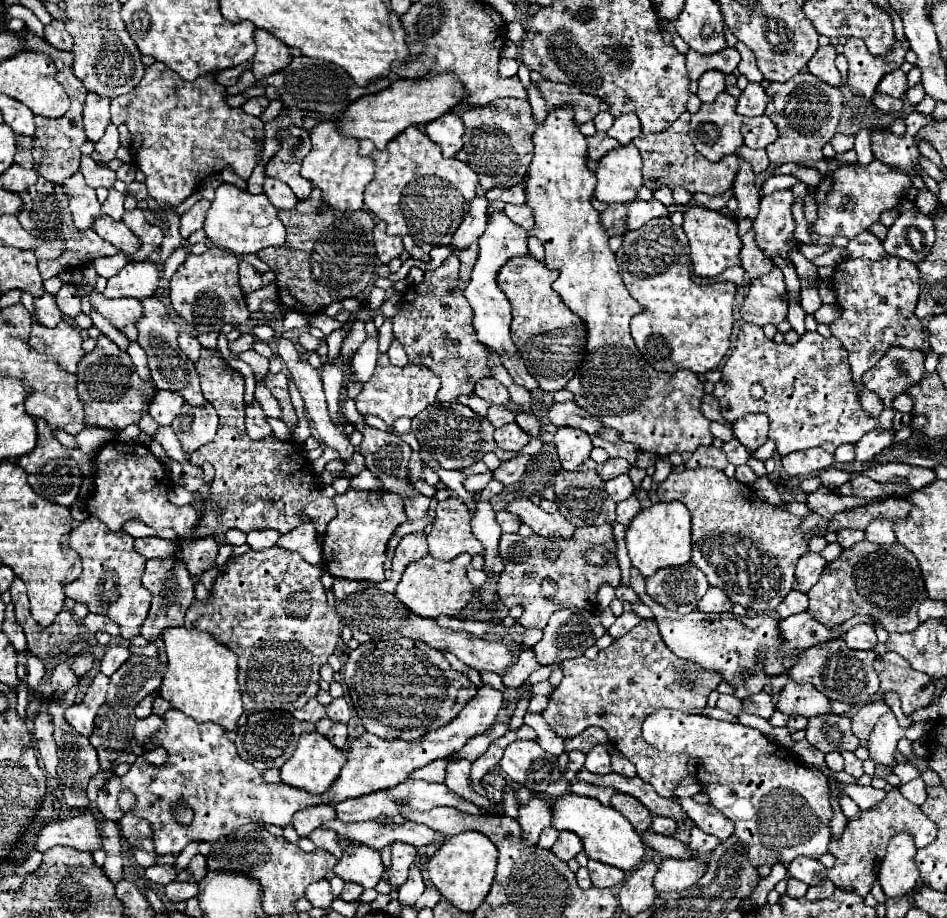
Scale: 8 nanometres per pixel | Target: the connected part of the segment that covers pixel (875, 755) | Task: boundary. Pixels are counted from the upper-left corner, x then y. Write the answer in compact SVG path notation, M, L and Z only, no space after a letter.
M887 712L879 718L879 722L875 724L871 736L869 736L869 756L875 760L875 762L881 762L881 764L887 764L891 768L895 768L895 750L897 750L897 740L899 738L909 738L912 741L919 739L923 731L926 728L927 721L915 722L910 727L901 728L895 714L893 712Z

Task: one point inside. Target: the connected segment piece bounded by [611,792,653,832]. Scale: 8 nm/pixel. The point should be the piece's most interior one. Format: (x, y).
(640, 818)

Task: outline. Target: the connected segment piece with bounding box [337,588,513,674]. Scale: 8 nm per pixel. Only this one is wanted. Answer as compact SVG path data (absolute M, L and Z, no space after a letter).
M367 588L365 592L345 596L345 600L337 604L337 614L353 630L353 638L361 644L363 642L379 642L379 640L397 640L397 638L405 636L405 638L421 640L437 650L447 650L471 668L491 670L497 674L507 670L513 662L511 652L501 642L485 642L469 632L453 632L449 628L441 628L441 626L437 626L437 622L431 622L429 618L415 618L415 614L411 614L395 598L395 594L383 594L381 590L375 590L375 588Z

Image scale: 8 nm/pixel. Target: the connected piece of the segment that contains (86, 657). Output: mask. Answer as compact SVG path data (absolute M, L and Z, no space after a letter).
M81 654L81 656L71 658L69 664L71 664L75 676L77 676L77 678L83 678L87 672L91 672L91 668L93 668L93 660L95 660L95 658L93 658L91 654Z

